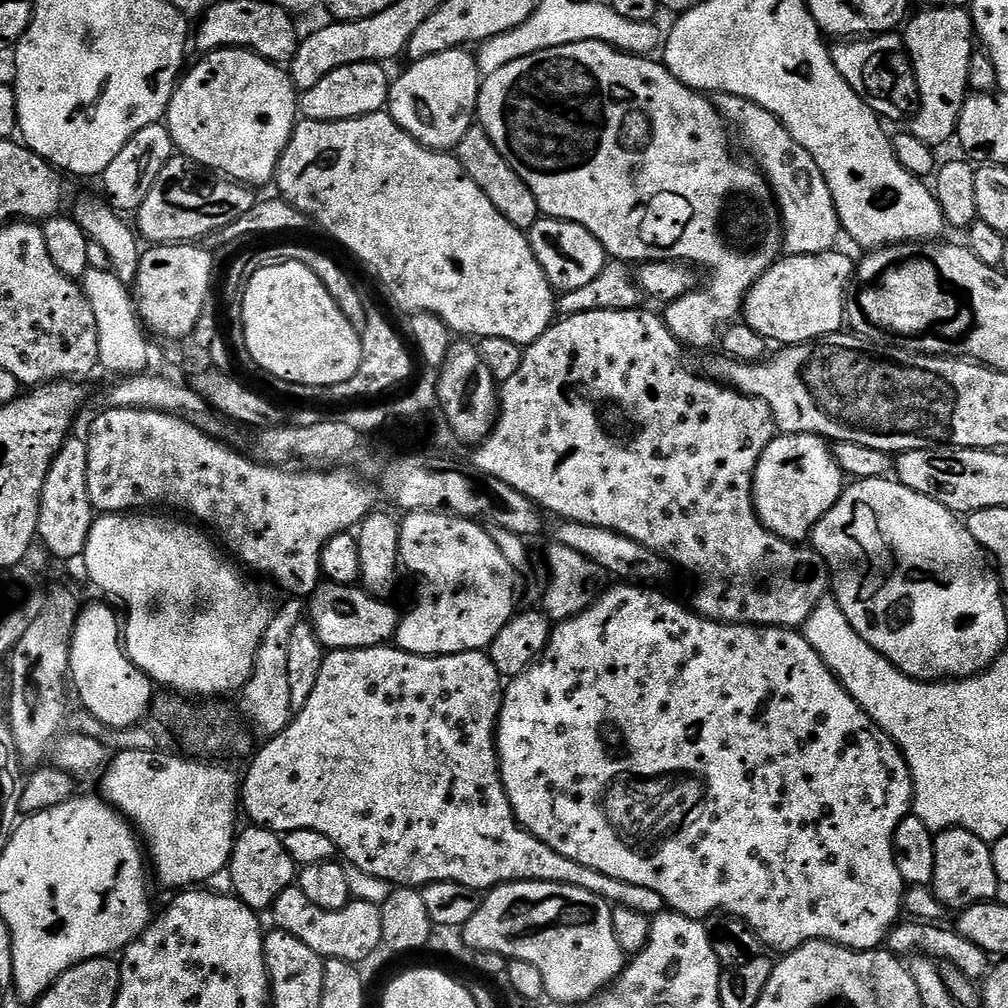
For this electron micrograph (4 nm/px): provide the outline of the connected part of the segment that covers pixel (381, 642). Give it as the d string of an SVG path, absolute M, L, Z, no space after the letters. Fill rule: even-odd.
M335 582L321 583L320 587L312 593L307 601L308 610L306 612L310 617L310 623L316 630L316 636L319 637L321 644L325 649L335 650L338 648L379 648L387 645L395 637L396 627L400 624L401 613L395 612L391 603L380 600L376 596L369 596L360 586L349 586Z

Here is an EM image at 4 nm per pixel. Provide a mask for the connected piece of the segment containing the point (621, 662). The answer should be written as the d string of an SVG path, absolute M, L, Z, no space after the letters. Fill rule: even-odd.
M620 582L615 586L617 588L606 589L593 604L591 601L578 615L559 621L552 629L552 637L548 639L543 656L525 672L507 681L496 729L496 751L500 753L500 776L503 778L510 806L516 815L516 823L530 835L537 836L543 844L550 846L550 850L562 854L562 858L570 858L582 866L590 866L590 870L598 870L610 878L658 890L658 894L662 894L665 905L671 911L681 912L683 916L693 918L705 918L704 916L708 915L711 917L713 914L738 916L755 929L757 936L769 949L777 948L780 954L787 954L808 940L819 939L835 941L850 949L879 949L885 943L884 935L888 931L889 935L901 919L899 916L906 895L906 885L896 865L896 851L892 845L898 826L909 816L912 807L912 775L900 747L868 717L868 713L860 709L854 697L842 687L840 679L828 669L818 650L814 650L814 646L810 646L808 639L799 631L790 628L765 628L759 624L722 624L718 620L706 619L691 607L688 609L675 604L670 597L663 596L660 592L648 592L652 590L647 587L637 586L632 582Z

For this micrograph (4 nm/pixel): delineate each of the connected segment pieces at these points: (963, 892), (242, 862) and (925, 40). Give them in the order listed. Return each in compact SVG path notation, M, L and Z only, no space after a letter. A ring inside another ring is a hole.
M945 828L934 836L934 874L930 885L937 901L941 905L949 904L955 910L963 910L971 904L983 904L997 899L998 874L994 870L994 858L989 841L978 838L965 828Z
M248 826L236 837L230 861L232 886L241 902L254 910L271 909L282 890L293 887L298 876L298 866L290 858L283 839L271 828Z
M933 6L929 12L920 12L914 16L907 21L908 33L904 32L902 36L915 65L917 86L920 91L919 109L911 117L910 132L922 142L938 146L956 136L960 111L970 92L968 71L974 51L972 18L964 8L939 6Z

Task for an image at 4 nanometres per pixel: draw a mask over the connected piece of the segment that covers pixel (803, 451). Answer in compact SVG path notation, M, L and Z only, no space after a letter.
M778 434L766 446L752 479L752 501L756 504L756 516L775 534L784 540L804 542L811 537L818 521L835 506L844 493L846 475L833 452L833 445L823 436L810 434Z

